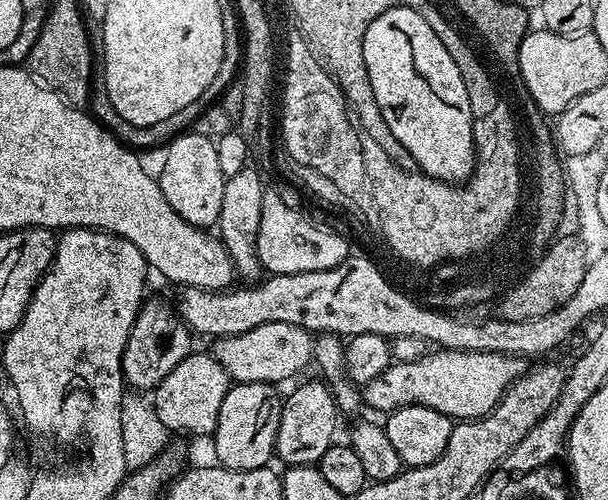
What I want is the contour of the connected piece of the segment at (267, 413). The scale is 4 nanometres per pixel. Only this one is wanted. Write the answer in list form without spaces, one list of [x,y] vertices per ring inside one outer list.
[[[259,382],[234,383],[229,387],[223,406],[219,406],[219,418],[212,435],[220,467],[255,470],[266,467],[274,459],[283,403],[282,393],[277,391],[274,385]]]

